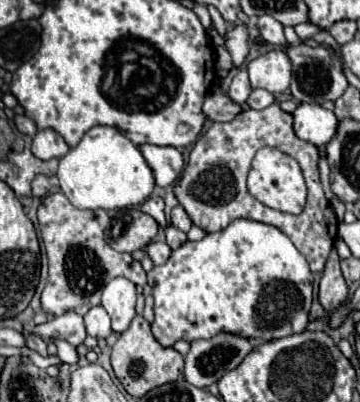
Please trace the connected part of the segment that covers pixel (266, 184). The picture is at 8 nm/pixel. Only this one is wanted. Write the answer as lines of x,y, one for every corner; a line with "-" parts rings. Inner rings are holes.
263,147
257,151
249,171
247,185
251,193
291,195
291,199
299,199
299,209
303,209
305,205
307,189
305,189
303,173
297,161
279,149
-
277,189
285,189
285,191
277,191

